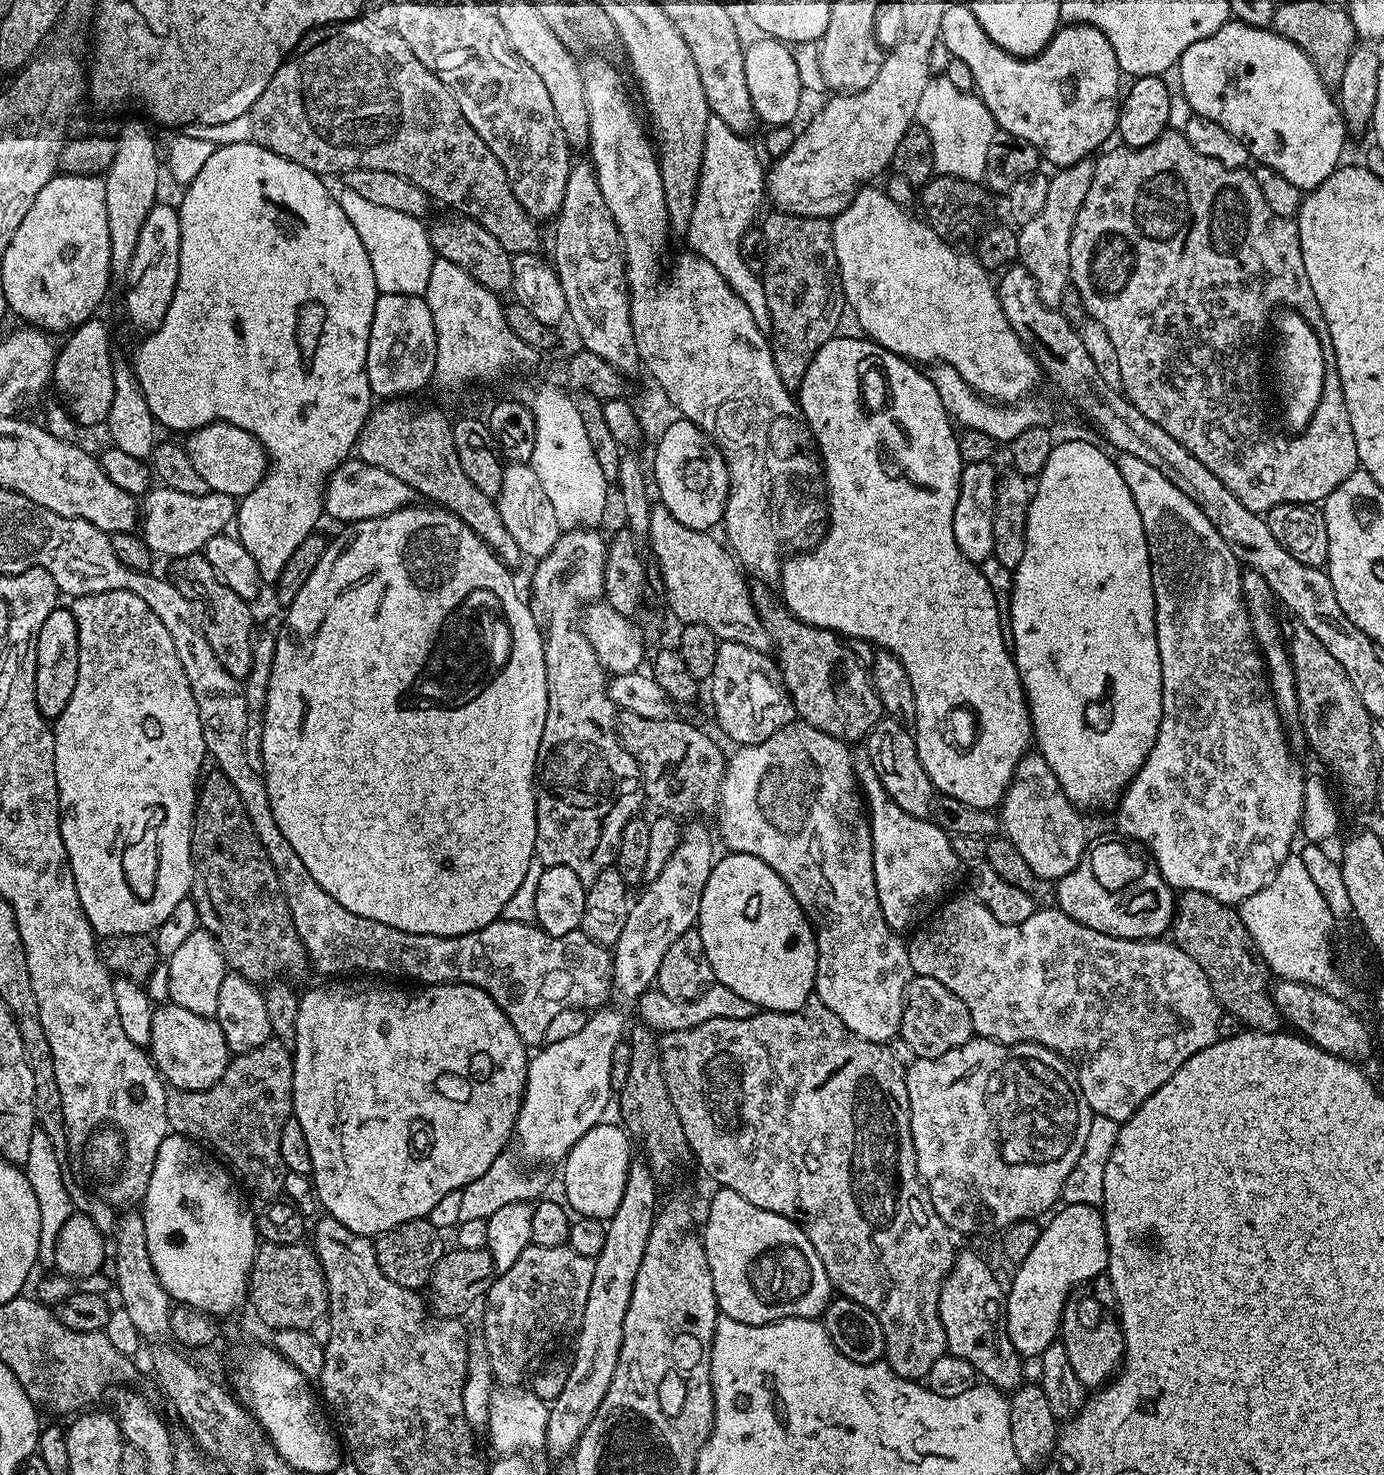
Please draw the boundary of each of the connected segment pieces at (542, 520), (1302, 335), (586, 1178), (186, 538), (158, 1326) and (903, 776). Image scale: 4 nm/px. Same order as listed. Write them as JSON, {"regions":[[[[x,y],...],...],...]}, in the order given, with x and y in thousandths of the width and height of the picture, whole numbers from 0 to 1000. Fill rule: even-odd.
{"regions":[[[[382,313],[364,315],[362,334],[357,338],[360,348],[363,348],[363,355],[366,356],[366,359],[368,359],[371,367],[374,367],[376,378],[384,377],[384,379],[388,380],[400,373],[400,367],[403,367],[406,359],[400,348],[400,342],[395,338],[395,334]]],[[[926,211],[921,215],[921,222],[921,220],[922,244],[925,246],[925,271],[928,273],[928,285],[934,292],[941,292],[947,286],[955,270],[955,256],[957,256],[955,235],[952,232],[952,226],[947,224],[945,219],[937,212]]],[[[436,759],[427,764],[415,776],[406,788],[406,801],[409,811],[408,814],[411,820],[418,825],[438,828],[448,816],[458,782],[456,771],[447,761],[445,762]]],[[[113,329],[103,337],[100,358],[105,370],[113,378],[137,377],[145,374],[152,365],[161,363],[168,357],[172,344],[171,337],[151,332],[149,335],[132,335]]],[[[90,820],[84,828],[84,862],[82,862],[82,876],[87,878],[86,886],[94,891],[97,899],[100,899],[102,906],[115,909],[115,906],[122,905],[121,897],[125,885],[121,875],[114,869],[114,864],[111,861],[111,856],[108,856],[108,847],[105,845],[105,831],[104,825],[100,821]]],[[[637,487],[626,500],[626,509],[640,538],[655,552],[670,554],[673,550],[675,535],[666,517],[663,514],[662,500],[654,492],[644,487]],[[627,504],[627,505],[626,505]]]]}

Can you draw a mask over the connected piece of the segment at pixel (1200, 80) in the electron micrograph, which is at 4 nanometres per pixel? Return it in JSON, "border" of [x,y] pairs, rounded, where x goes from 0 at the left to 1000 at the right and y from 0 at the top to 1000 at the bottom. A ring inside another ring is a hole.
{"border":[[[892,12],[888,13],[887,16],[884,16],[880,20],[877,20],[877,23],[874,23],[874,26],[868,26],[868,28],[863,28],[863,31],[857,33],[851,44],[852,49],[853,60],[855,62],[855,68],[861,73],[861,75],[863,78],[874,80],[886,88],[889,88],[889,91],[892,91],[892,94],[895,94],[895,96],[897,96],[897,99],[900,99],[902,106],[905,109],[908,108],[907,110],[908,112],[923,115],[923,118],[926,118],[926,121],[935,123],[935,126],[938,126],[941,129],[952,127],[955,123],[958,123],[958,121],[961,121],[961,118],[965,117],[969,111],[968,105],[971,103],[973,87],[967,70],[964,67],[961,60],[957,58],[955,53],[952,53],[952,47],[949,47],[947,39],[944,39],[941,34],[935,28],[932,28],[919,21],[918,18],[910,19],[898,16],[897,14]]]}

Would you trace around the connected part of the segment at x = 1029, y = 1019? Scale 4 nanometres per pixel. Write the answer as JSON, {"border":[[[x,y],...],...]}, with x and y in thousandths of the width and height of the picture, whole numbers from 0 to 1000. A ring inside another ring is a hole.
{"border":[[[699,609],[686,612],[685,610],[670,626],[658,633],[659,637],[655,638],[655,641],[660,660],[681,666],[681,668],[684,668],[686,674],[692,676],[698,682],[698,685],[701,685],[702,698],[706,703],[720,705],[722,708],[751,708],[772,719],[777,727],[777,733],[780,734],[782,742],[791,756],[798,757],[807,761],[816,759],[825,750],[825,747],[828,747],[828,744],[834,742],[834,739],[845,734],[848,728],[860,717],[879,707],[882,702],[883,684],[877,677],[877,671],[874,671],[871,660],[868,660],[868,655],[866,655],[866,652],[863,652],[863,649],[860,649],[860,647],[857,647],[857,644],[854,644],[848,639],[841,636],[811,637],[807,635],[800,635],[793,631],[788,631],[788,628],[782,628],[776,622],[771,621],[765,614],[759,614],[760,616],[751,614],[747,620],[744,620],[744,622],[741,622],[741,625],[725,626],[721,625],[721,622],[718,622],[718,620],[715,620],[715,617],[712,617],[712,614],[710,614],[708,610]]]}

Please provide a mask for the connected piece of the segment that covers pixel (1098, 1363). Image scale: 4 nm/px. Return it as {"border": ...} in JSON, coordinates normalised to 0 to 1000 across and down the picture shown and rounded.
{"border":[[[801,864],[791,865],[786,870],[775,873],[772,878],[772,882],[769,884],[764,908],[770,913],[773,926],[776,926],[776,932],[779,932],[779,937],[782,937],[784,942],[794,942],[806,932],[812,921],[812,903],[809,901],[809,890],[806,885],[803,867]]]}

